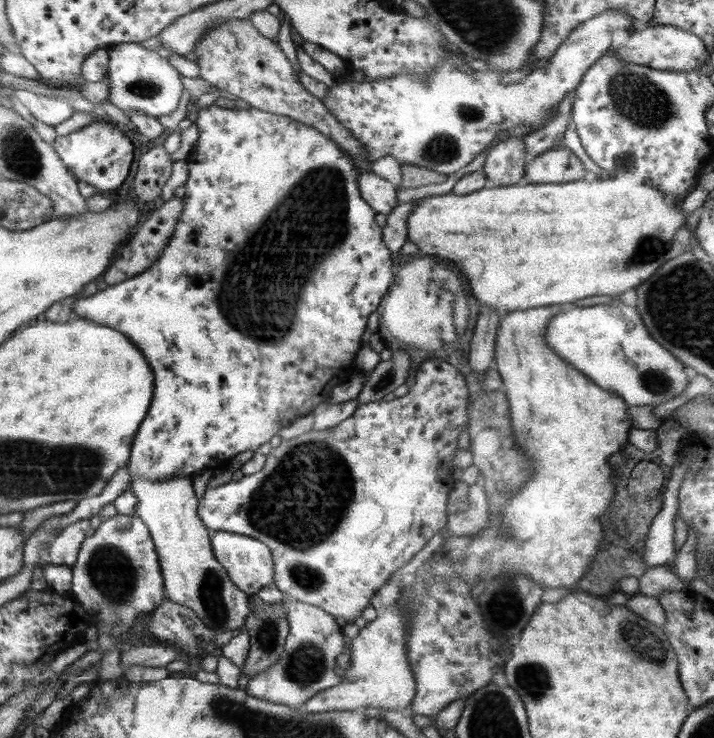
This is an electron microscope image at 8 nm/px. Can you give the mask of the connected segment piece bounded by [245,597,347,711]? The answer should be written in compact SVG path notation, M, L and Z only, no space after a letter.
M292 597L285 598L282 604L284 616L289 622L285 648L278 662L264 672L265 677L248 680L245 691L250 696L290 706L298 711L311 696L340 684L342 674L337 668L336 658L347 648L342 641L343 627L336 623L334 616Z

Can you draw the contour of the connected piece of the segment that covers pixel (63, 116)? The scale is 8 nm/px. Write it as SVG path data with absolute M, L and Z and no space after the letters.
M15 89L13 93L30 110L34 118L48 126L56 127L75 113L74 107L61 96L36 94L24 89Z

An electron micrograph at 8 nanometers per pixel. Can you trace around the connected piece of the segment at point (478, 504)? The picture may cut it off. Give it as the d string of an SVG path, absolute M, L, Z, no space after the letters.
M482 482L468 485L468 508L448 514L446 530L450 536L476 537L489 522L489 502Z

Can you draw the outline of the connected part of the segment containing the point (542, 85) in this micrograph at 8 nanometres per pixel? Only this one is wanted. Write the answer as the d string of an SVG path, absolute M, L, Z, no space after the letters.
M606 11L594 16L578 26L555 51L546 68L538 68L520 78L515 83L502 83L501 73L488 70L466 74L450 62L442 62L423 83L416 75L396 75L395 77L368 80L364 82L339 79L336 86L329 87L327 95L321 98L326 108L346 127L367 150L368 162L376 162L384 156L393 156L399 164L413 164L420 168L429 168L440 174L454 174L460 168L466 168L478 154L504 131L519 124L528 124L534 130L541 128L553 108L582 82L582 77L592 64L595 64L611 47L613 31L638 28L632 16L620 11Z

